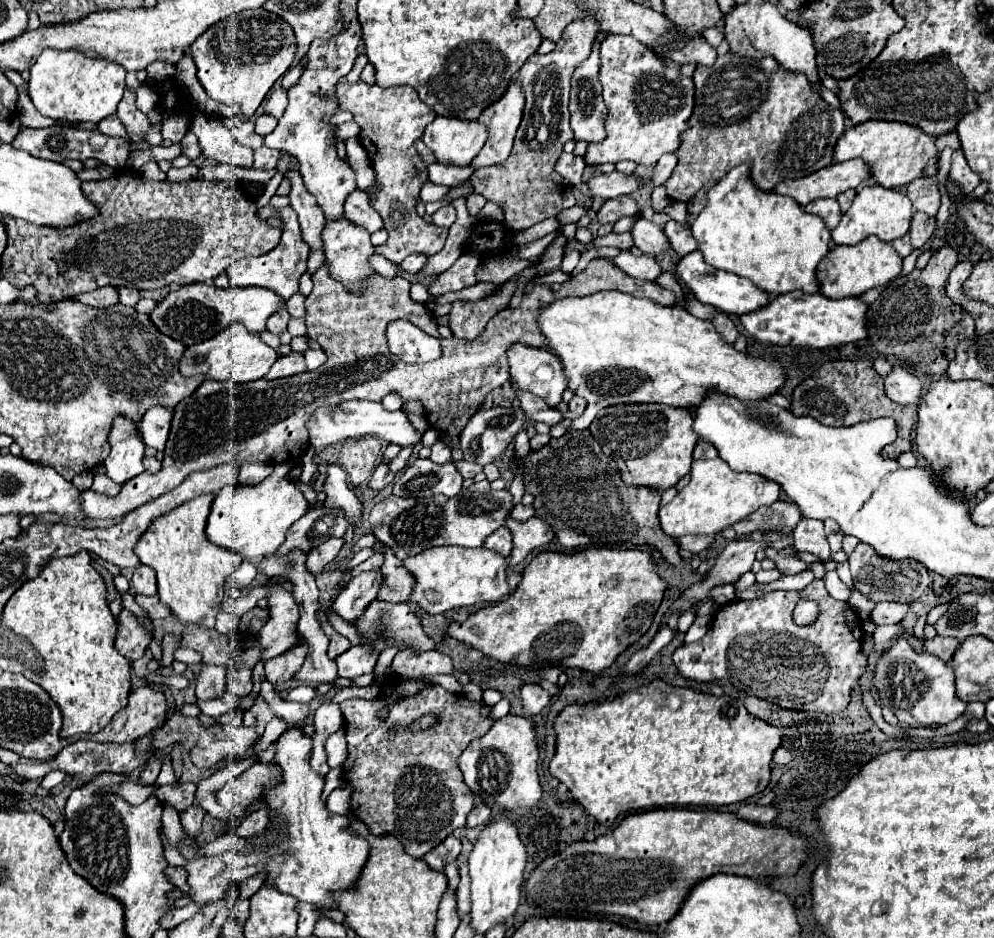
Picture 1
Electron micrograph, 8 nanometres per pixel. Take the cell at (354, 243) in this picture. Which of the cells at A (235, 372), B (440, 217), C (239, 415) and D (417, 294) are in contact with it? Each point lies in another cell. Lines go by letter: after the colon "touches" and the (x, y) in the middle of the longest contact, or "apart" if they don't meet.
A: apart
B: apart
C: touches (343, 285)
D: apart

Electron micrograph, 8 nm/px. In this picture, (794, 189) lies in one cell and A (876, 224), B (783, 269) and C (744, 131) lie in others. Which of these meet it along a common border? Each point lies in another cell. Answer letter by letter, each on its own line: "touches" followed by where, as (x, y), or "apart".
A: touches (864, 184)
B: touches (790, 197)
C: touches (802, 176)

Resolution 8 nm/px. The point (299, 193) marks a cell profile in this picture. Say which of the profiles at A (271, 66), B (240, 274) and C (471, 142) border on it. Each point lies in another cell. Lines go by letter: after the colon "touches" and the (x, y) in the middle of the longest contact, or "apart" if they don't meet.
A: apart
B: touches (299, 226)
C: apart

